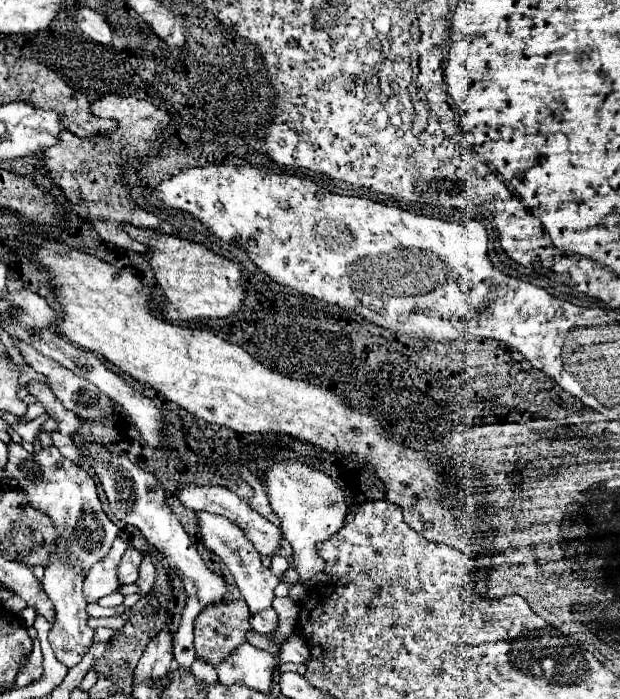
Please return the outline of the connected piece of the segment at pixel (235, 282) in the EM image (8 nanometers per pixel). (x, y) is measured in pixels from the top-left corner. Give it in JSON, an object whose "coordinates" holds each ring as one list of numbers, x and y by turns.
{"coordinates":[[128,226,126,232,150,246,150,264,156,272,158,284,164,288,168,306,164,314,168,320,202,320,202,318,228,318,240,312,246,298,246,280,236,262,214,254,202,244,190,242,186,238,170,236,160,230,146,230,138,226]]}

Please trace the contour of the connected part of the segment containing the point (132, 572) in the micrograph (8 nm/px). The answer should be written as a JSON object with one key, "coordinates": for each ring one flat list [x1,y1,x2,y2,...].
{"coordinates":[[128,546,126,554,122,556,120,566,118,566,118,580,120,580,120,584,130,584,130,582,138,580,140,560,142,560,142,554,134,546]]}

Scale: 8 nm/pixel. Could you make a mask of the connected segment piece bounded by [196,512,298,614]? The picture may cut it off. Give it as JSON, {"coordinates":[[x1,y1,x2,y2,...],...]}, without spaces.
{"coordinates":[[196,512,196,522,198,522,198,534,202,538,202,542,212,550,216,552,228,566,228,570,232,572,234,580,236,580,236,586,242,594,242,598,246,600,248,608,250,608,250,614,258,614,266,608,272,606,272,600,274,600,274,588,282,582,288,582,292,584,294,580,298,580,298,574,294,568,288,568,286,574,284,574,284,580,276,578,270,574,268,566,262,564,262,558,258,554,258,550,254,548,254,544,244,536,244,532,232,524,228,518,224,516,218,516,218,514,212,514,212,512]]}

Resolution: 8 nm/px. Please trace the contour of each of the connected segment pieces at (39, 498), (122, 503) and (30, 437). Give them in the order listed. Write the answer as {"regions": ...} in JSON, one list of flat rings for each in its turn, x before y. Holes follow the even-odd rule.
{"regions":[[[14,442,8,444,8,464,4,468,4,478,14,478,18,482,18,486,26,492,30,504,44,510,50,520,54,520,62,540,66,542,66,546,60,548,60,556,56,556,50,568,46,568,42,586,46,588,46,594,56,608,56,622,50,632,52,650,64,666,72,668,82,660,94,642,94,630,88,626,88,600,82,592,82,580,90,566,106,556,114,538,118,536,118,528,102,510,94,478,82,466,64,458,54,446,26,456,22,446,14,446],[30,464,34,464,38,474,32,474]],[[84,442,80,444,82,450,86,452,86,460,88,464,94,468,94,474,100,478,104,492,108,496,112,514,116,518,120,518,122,522,138,528,144,538,154,544,168,560,168,564,176,570,176,574,182,578,186,594,188,594,188,604,184,608,182,614,182,624,178,628,178,632,174,634,174,658,176,658,176,666,190,670,190,666,194,664,196,656,194,656,194,640,192,634,186,634,192,630,194,618,200,614,200,610,204,610,208,604,216,604,216,602,230,602,234,600,232,594,232,586,224,580,224,576,212,572,204,560,200,558,198,550,192,546,188,534,184,532,182,524,178,522,178,518,172,514,170,506,166,504,166,490,158,484,158,480,154,478,152,472,142,470,140,466,136,466,130,458,126,458,124,454,120,454,120,448,106,448,104,444,96,444,96,442]],[[45,413,25,424,13,424,11,426,24,441,33,444,34,438,37,431,40,429,40,426,49,418,49,415]]]}

